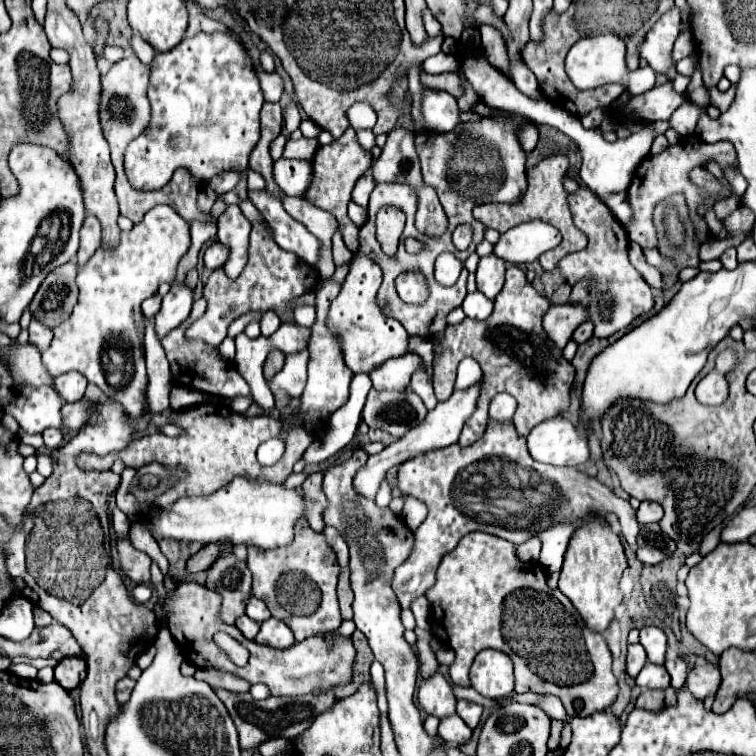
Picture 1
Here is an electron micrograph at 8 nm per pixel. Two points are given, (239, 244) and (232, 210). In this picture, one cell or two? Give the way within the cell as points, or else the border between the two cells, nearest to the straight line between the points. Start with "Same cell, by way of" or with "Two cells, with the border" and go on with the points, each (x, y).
Same cell, by way of (233, 227)

